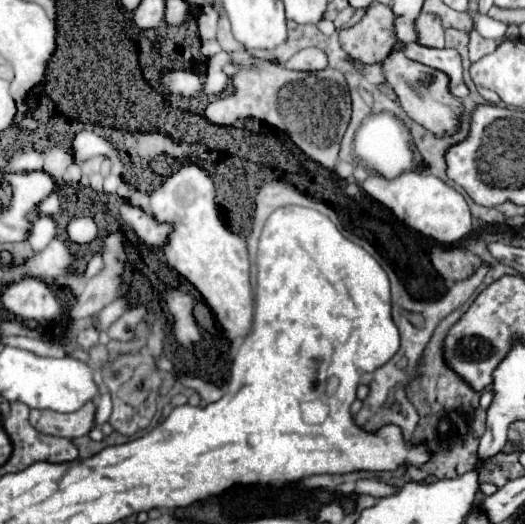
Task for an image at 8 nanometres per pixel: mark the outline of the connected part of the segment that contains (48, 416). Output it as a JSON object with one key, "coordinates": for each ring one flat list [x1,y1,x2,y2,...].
{"coordinates":[[86,403,82,409,74,413,56,413,48,409,32,409,30,423,40,433,76,439,86,435,94,425,94,403]]}

